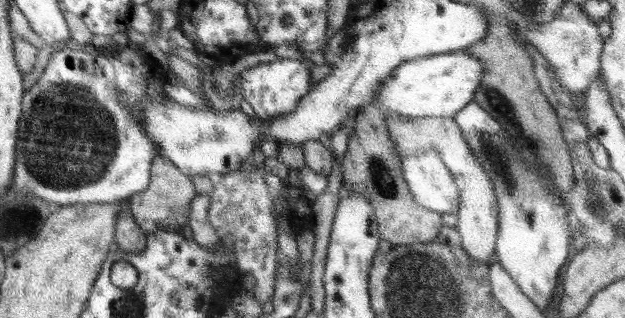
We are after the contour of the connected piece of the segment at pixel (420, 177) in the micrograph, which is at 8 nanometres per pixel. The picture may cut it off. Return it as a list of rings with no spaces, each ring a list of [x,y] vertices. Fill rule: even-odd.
[[[395,147],[400,163],[402,163],[405,182],[409,187],[413,200],[426,209],[435,213],[457,214],[460,204],[459,189],[455,186],[451,173],[445,168],[437,150],[423,147],[422,153],[417,156],[405,156]]]

